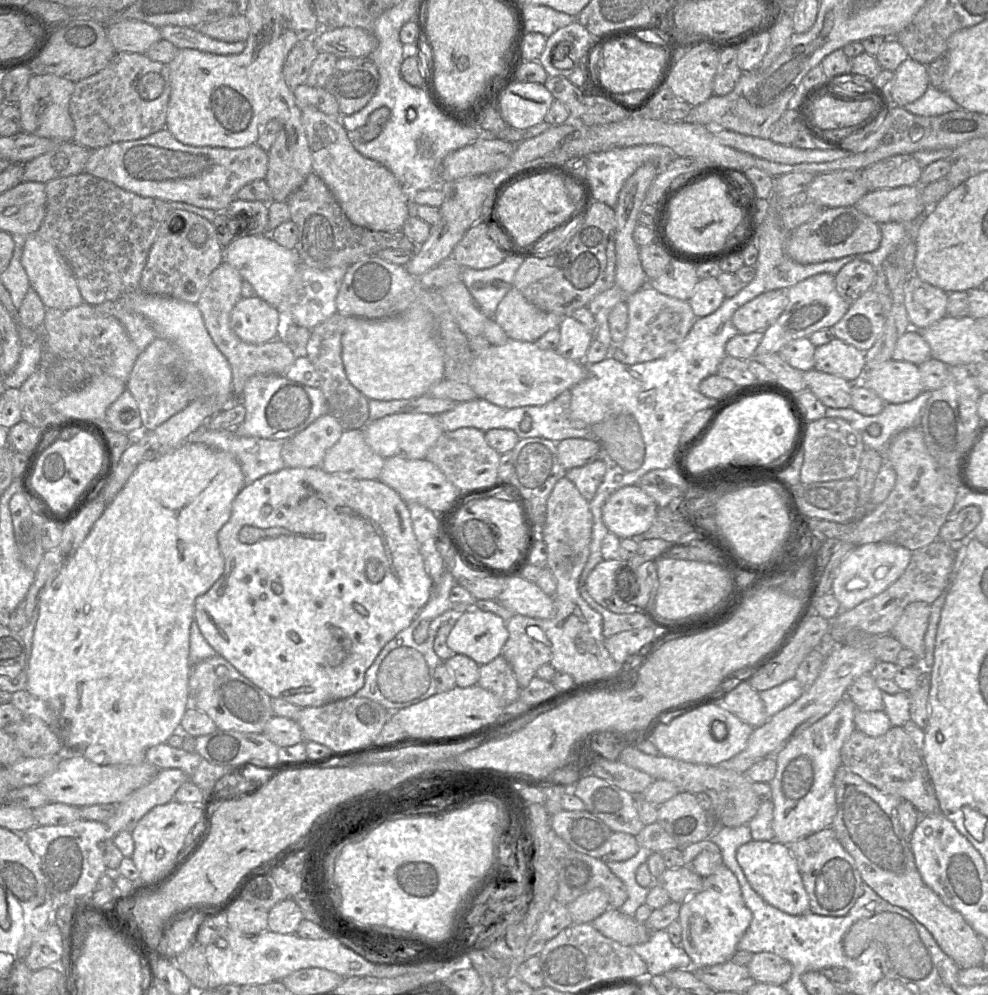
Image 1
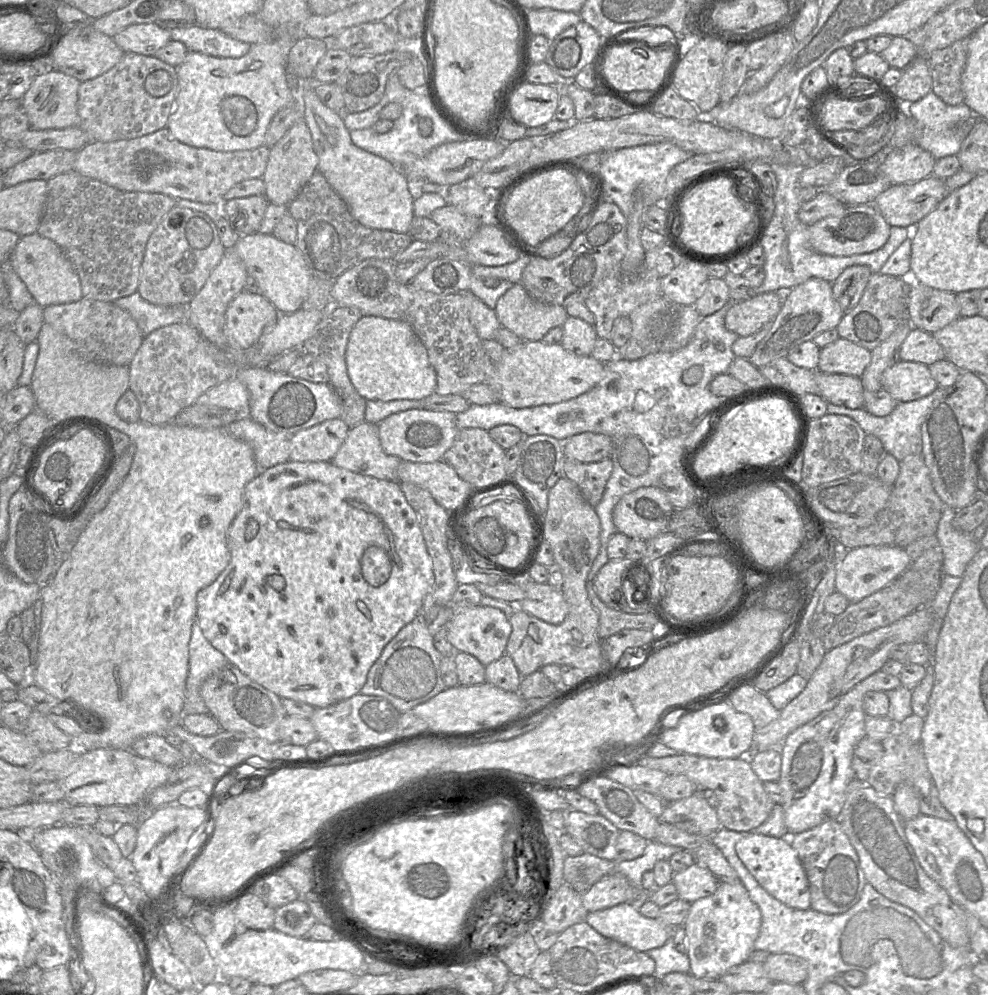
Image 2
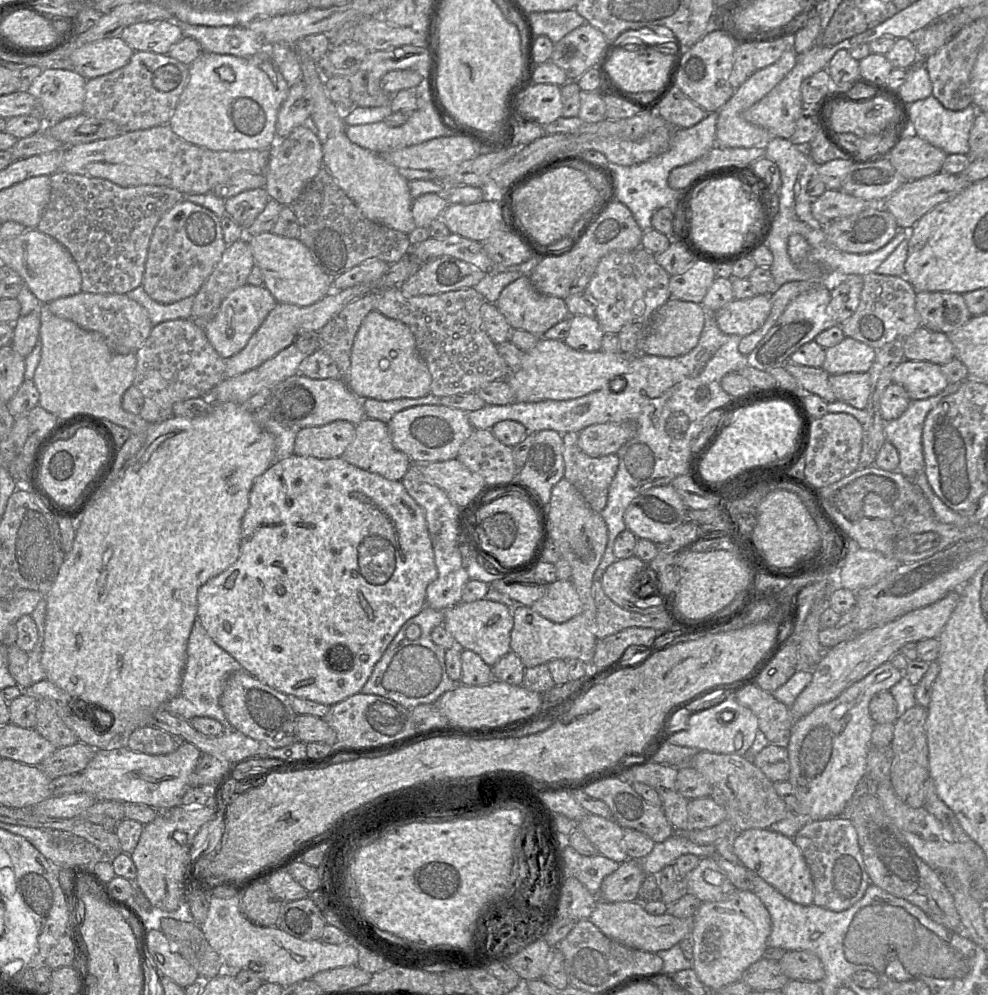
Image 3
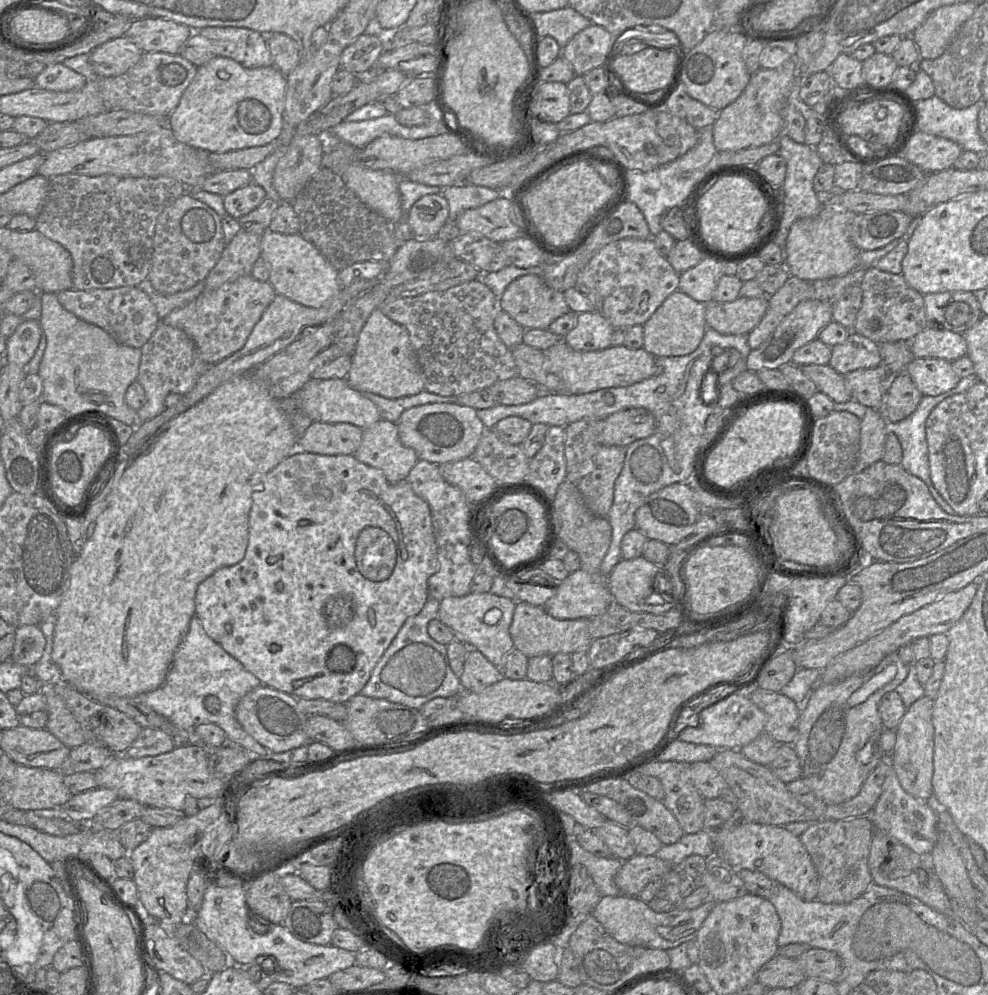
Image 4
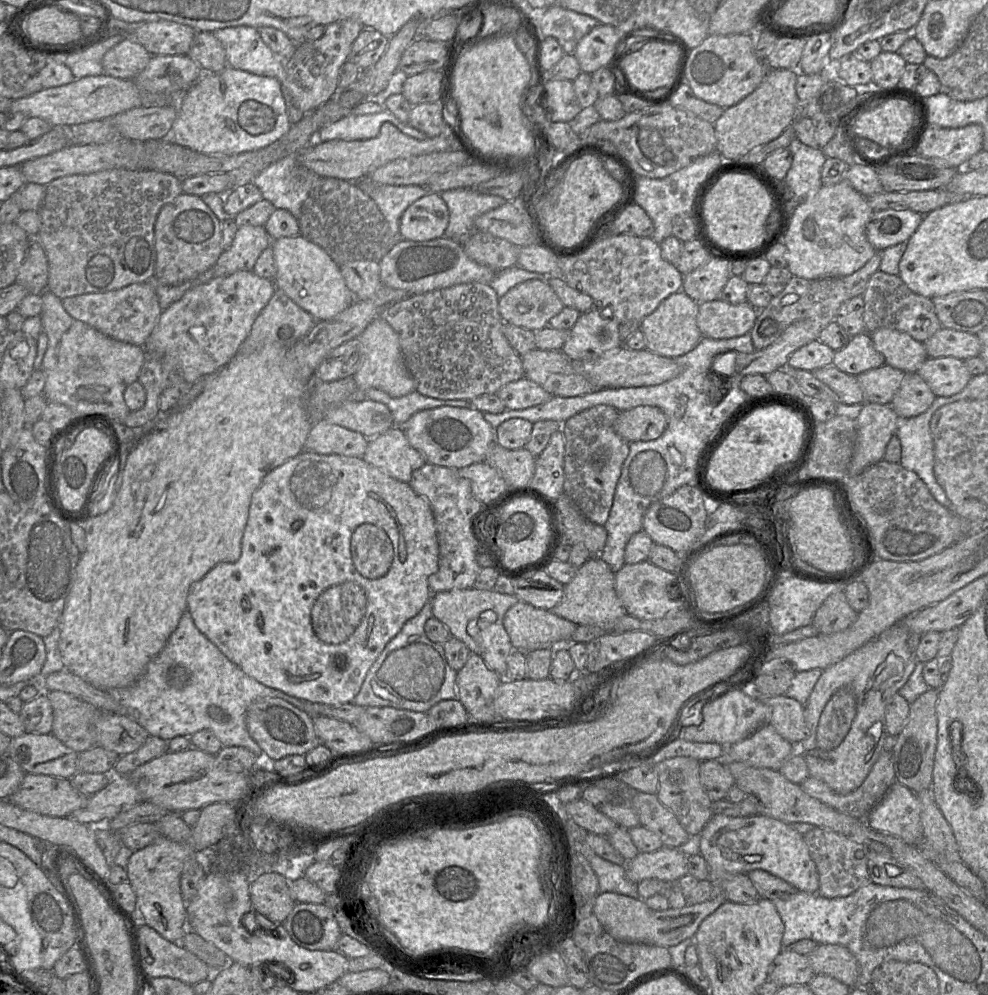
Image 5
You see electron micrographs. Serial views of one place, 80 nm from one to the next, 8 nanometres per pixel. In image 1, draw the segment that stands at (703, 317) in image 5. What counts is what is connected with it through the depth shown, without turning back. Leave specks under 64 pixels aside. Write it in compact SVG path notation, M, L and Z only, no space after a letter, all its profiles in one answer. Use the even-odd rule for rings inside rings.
M788 289L760 294L738 308L732 323L741 334L765 331L784 311L788 304Z

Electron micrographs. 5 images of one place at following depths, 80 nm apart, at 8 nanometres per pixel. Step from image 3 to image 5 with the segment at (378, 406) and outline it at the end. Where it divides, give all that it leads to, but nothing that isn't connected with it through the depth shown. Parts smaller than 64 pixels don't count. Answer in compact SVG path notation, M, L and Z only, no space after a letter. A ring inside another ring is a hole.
M369 388L361 391L364 391L367 399L387 405L392 414L394 425L401 425L402 427L411 416L422 410L433 409L441 406L466 409L472 407L470 401L436 399L424 396L416 390L401 397L392 397L376 388Z

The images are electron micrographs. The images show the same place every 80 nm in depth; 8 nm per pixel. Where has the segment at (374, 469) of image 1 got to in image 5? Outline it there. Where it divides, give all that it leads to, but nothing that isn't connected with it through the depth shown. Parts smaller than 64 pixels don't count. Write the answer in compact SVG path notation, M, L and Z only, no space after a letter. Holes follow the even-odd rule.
M394 426L369 439L362 458L391 477L405 483L410 482L413 471L426 463L423 455L410 445L400 426Z

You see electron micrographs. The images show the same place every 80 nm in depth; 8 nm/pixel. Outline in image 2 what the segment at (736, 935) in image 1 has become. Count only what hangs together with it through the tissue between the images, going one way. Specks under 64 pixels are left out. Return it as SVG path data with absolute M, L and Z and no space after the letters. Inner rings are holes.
M720 882L712 895L691 903L689 914L682 925L687 935L689 974L697 978L718 979L730 968L746 962L749 955L755 950L754 942L759 935L761 923L761 912L750 899L743 884L741 882Z

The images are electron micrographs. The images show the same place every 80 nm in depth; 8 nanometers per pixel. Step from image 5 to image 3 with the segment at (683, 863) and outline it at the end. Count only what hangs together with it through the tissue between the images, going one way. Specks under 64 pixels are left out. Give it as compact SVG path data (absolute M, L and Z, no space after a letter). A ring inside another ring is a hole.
M628 859L602 881L598 901L622 902L638 900L639 890L646 877L637 860Z

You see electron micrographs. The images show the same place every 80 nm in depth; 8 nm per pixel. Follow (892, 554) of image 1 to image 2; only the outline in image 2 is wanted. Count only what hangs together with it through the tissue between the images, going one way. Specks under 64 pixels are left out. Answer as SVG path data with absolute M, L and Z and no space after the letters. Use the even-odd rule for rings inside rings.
M864 546L841 551L837 556L835 590L843 594L850 603L881 590L899 577L911 564L912 559L904 548L898 546Z

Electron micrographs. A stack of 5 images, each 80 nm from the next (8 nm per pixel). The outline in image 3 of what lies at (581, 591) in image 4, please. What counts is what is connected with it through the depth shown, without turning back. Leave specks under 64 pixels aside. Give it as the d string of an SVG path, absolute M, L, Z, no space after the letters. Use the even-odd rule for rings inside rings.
M556 580L531 608L554 623L564 623L582 612L582 602L571 580Z

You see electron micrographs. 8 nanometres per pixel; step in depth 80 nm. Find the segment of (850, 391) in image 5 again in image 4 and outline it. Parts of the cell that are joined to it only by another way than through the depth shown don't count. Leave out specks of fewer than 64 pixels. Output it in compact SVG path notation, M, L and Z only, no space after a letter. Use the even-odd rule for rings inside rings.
M829 365L798 366L803 374L812 380L818 391L827 395L834 403L844 403L852 399L843 375Z

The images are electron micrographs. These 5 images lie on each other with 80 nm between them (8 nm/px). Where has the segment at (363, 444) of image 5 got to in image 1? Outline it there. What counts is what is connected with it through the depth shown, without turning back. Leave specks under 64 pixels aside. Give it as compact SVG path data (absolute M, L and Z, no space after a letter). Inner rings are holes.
M326 413L304 430L284 441L281 456L286 467L312 468L321 465L326 452L345 430L334 416Z

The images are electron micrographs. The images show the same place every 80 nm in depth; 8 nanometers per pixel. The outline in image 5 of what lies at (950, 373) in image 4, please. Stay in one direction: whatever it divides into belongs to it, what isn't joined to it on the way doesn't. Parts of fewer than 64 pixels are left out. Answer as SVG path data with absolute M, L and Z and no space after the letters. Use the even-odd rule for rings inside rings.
M928 357L916 373L936 397L959 393L972 378L964 361L954 357Z

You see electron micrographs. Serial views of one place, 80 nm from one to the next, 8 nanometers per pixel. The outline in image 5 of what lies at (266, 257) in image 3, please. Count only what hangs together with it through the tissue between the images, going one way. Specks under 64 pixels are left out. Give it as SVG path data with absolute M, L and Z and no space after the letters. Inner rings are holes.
M301 234L271 242L277 272L274 283L317 321L330 320L349 307L355 297L347 287L340 266L317 244Z

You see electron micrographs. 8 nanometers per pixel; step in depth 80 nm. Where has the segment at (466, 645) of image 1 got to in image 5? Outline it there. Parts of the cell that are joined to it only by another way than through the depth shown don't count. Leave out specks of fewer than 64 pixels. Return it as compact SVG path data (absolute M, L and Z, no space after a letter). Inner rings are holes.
M475 587L431 594L433 617L440 620L453 637L464 642L471 653L479 655L502 679L505 678L507 658L514 650L503 626L503 618L507 610L518 601L514 594L499 593L494 589L480 590Z

